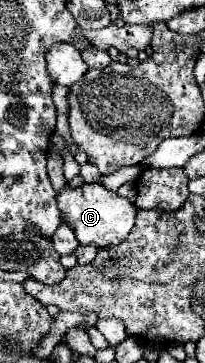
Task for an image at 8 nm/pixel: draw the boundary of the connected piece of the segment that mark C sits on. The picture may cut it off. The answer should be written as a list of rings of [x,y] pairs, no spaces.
[[[69,182],[57,190],[57,206],[65,216],[67,226],[75,232],[79,244],[93,244],[97,248],[115,246],[125,240],[135,224],[135,204],[121,198],[117,192],[107,190],[103,184],[71,186]]]

